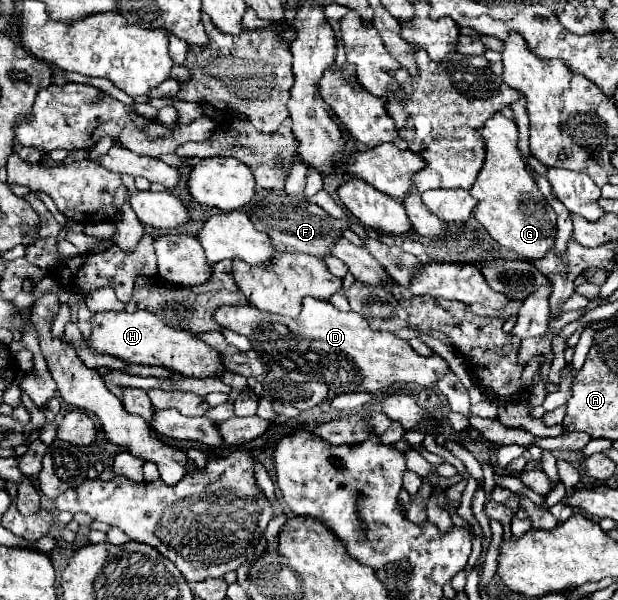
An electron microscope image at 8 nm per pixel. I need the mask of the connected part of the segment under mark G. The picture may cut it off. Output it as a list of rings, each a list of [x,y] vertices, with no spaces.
[[[496,113],[484,125],[484,139],[486,161],[470,189],[470,195],[478,201],[474,215],[490,237],[502,247],[516,251],[522,259],[542,259],[542,255],[554,247],[556,213],[524,167],[518,151],[518,127],[514,119],[506,119],[504,115]]]

